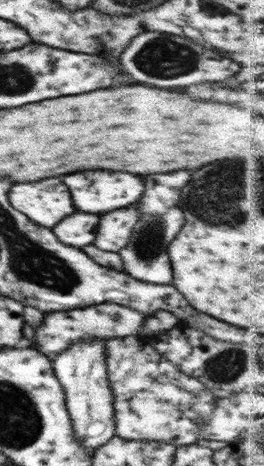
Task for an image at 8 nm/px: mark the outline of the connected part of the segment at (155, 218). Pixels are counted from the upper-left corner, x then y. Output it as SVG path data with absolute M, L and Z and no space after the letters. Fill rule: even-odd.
M175 171L175 173L159 173L159 175L147 175L145 177L145 193L139 201L139 221L133 228L129 243L119 252L123 259L123 269L129 276L137 281L149 281L157 285L171 283L171 263L167 257L167 245L173 241L177 231L183 227L185 219L179 209L179 193L185 187L185 183L191 179L191 173L187 171Z

